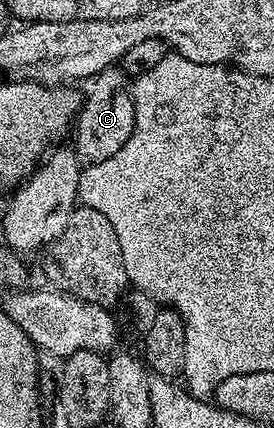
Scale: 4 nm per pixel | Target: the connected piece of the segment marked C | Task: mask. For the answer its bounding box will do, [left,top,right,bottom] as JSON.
[71,67,135,167]

